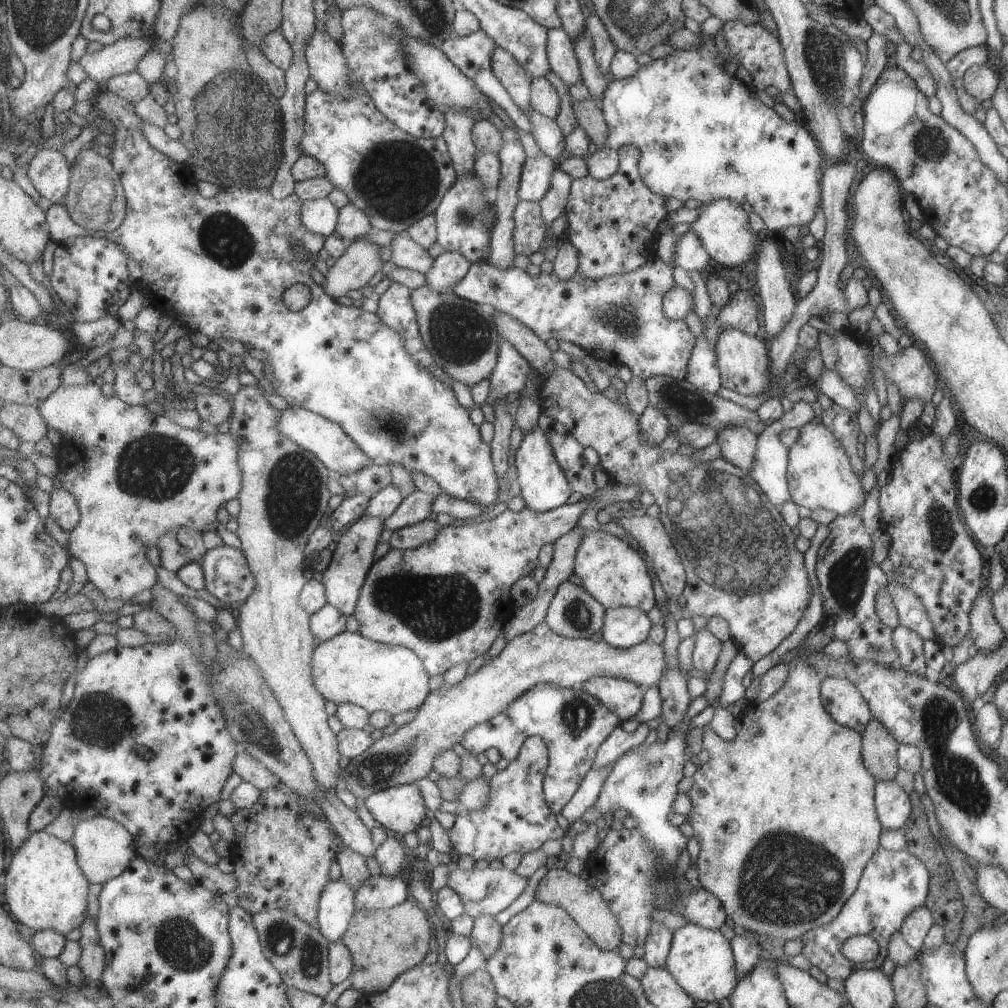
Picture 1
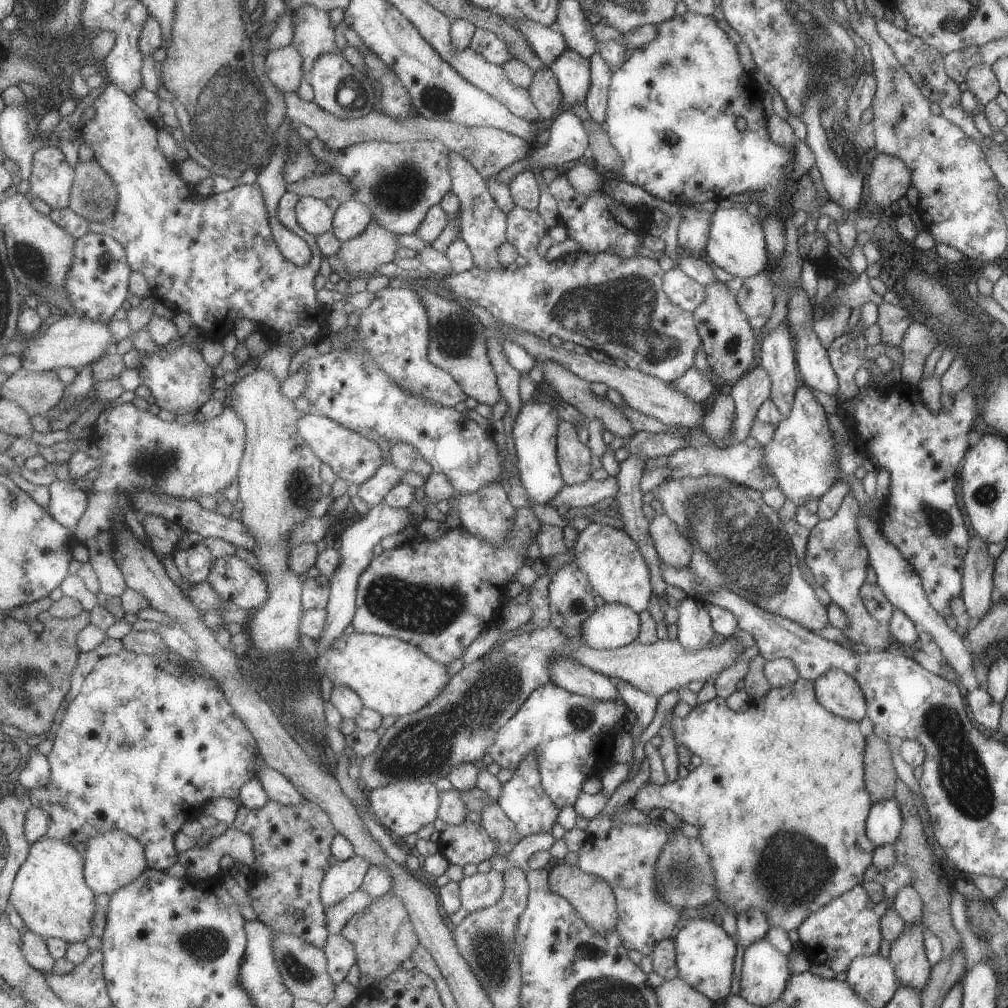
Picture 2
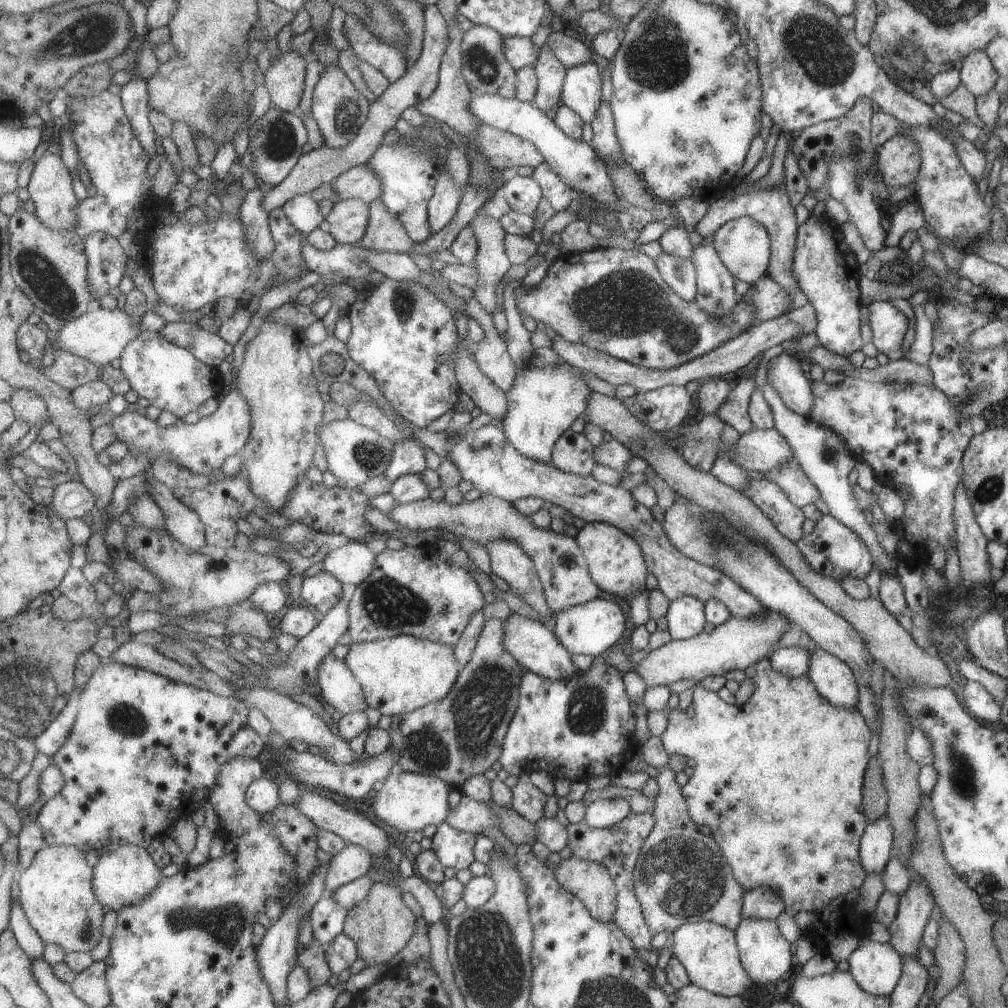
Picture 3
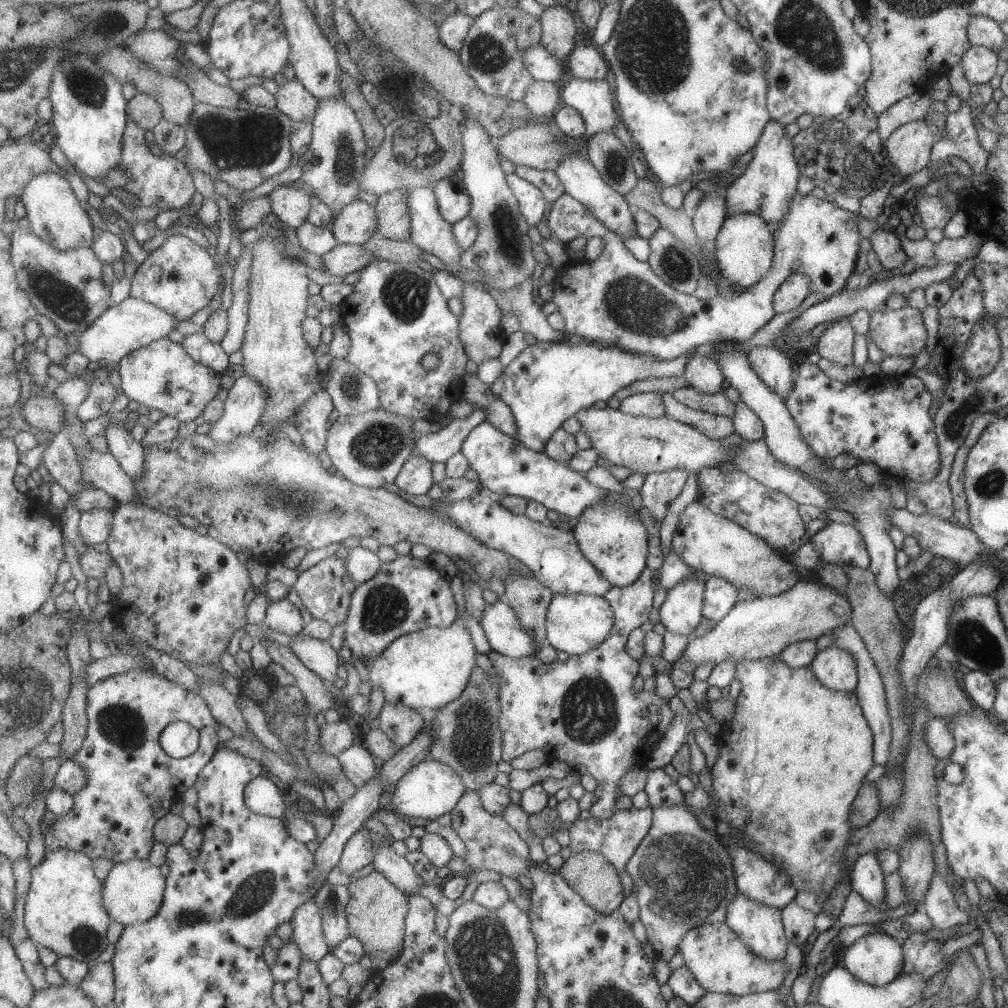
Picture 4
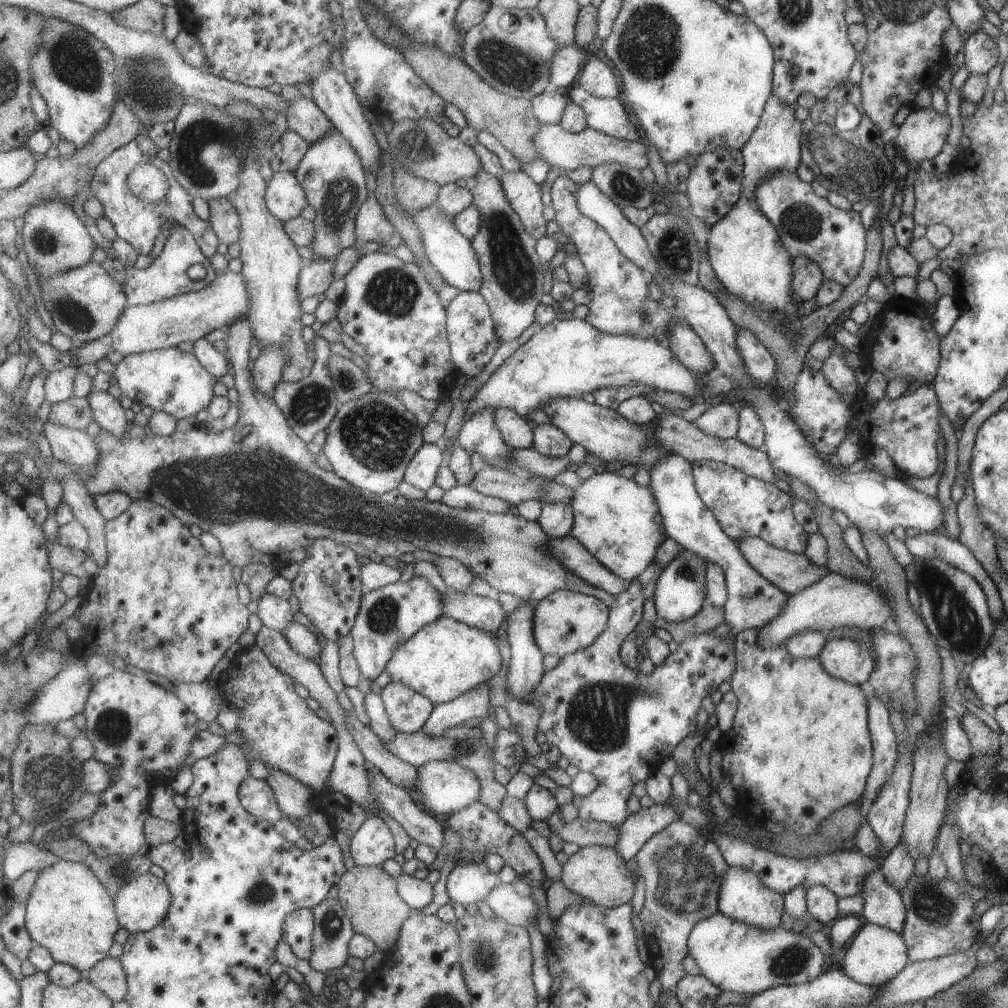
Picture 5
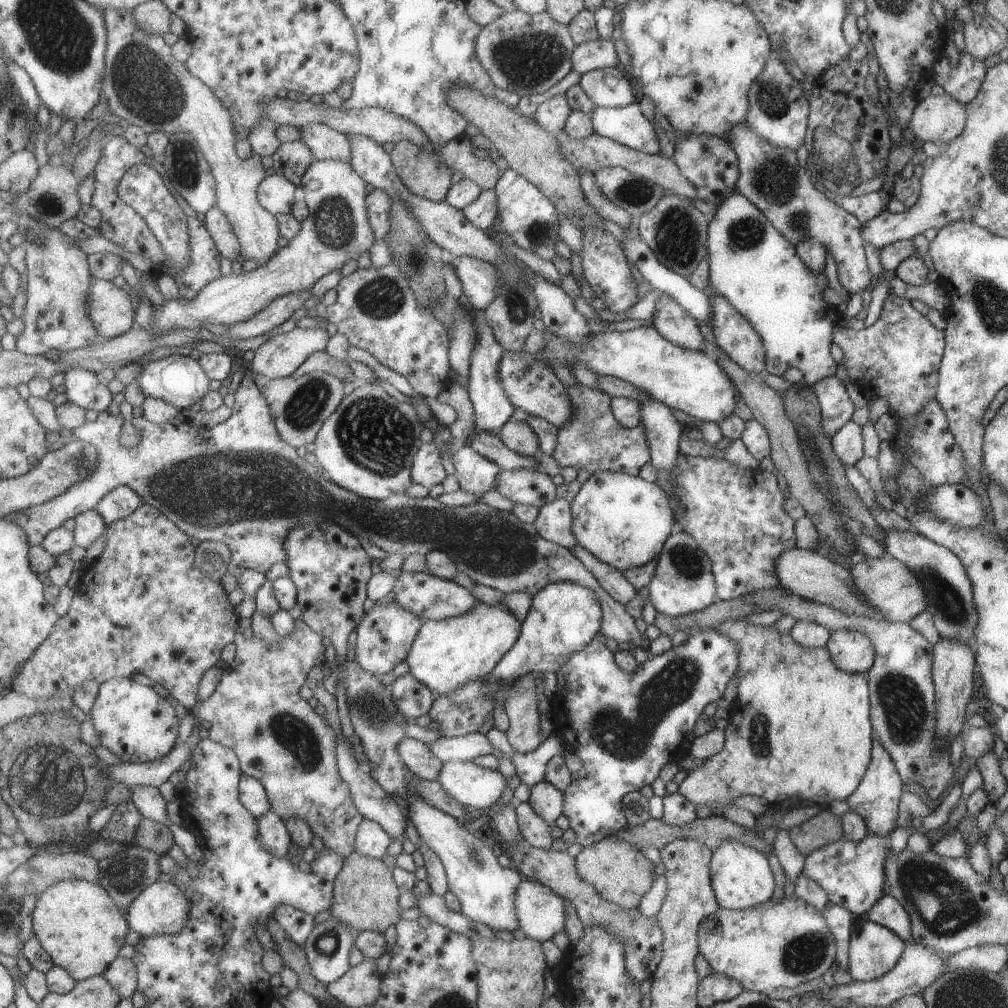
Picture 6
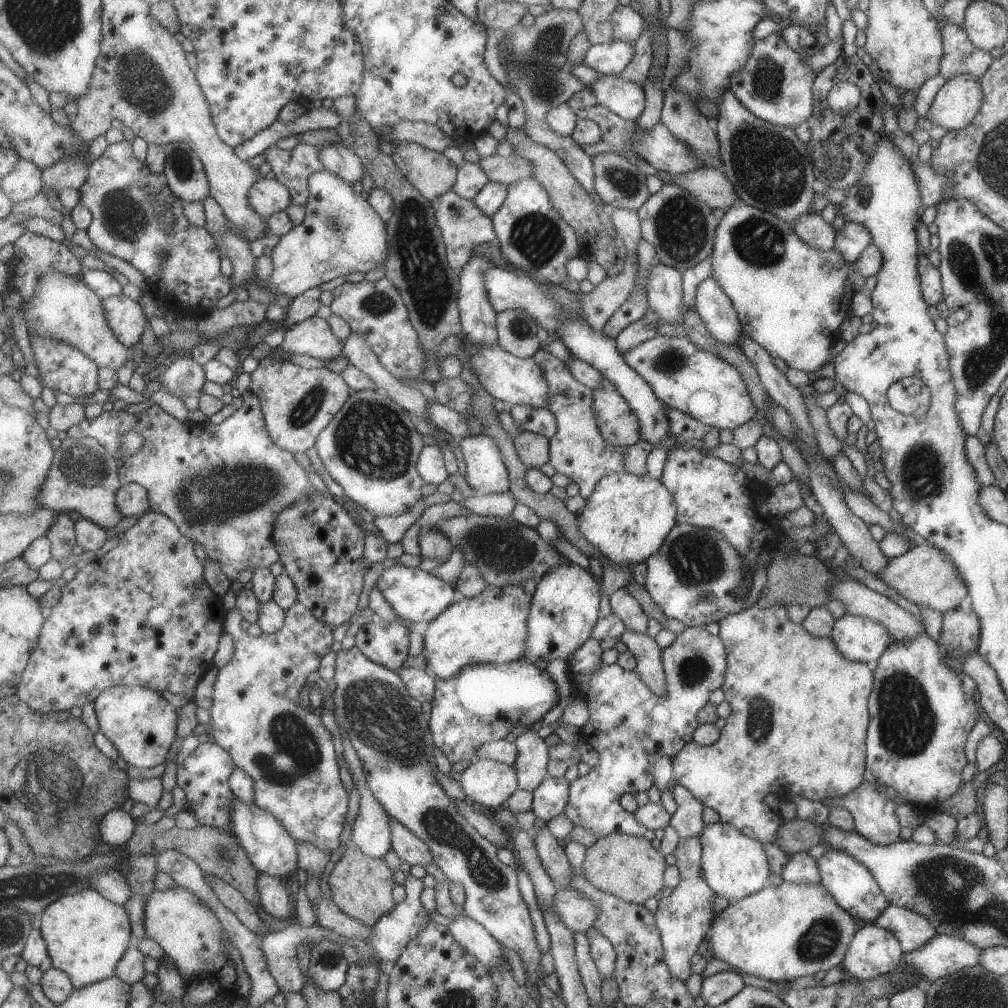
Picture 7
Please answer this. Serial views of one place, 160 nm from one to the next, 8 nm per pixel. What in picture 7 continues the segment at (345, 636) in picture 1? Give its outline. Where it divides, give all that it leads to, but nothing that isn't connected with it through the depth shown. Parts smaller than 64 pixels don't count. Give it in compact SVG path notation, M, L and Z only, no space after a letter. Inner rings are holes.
M516 584L503 588L487 585L473 598L459 597L429 623L423 636L427 670L435 677L448 679L468 664L505 664L523 659L528 650L528 620L533 599L524 585Z

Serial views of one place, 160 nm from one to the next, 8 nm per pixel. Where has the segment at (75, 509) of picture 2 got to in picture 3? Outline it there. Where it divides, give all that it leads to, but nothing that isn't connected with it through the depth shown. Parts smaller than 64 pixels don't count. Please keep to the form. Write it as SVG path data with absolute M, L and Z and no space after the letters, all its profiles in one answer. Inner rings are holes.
M79 478L70 480L53 488L54 496L51 507L61 518L84 519L97 509L96 494Z

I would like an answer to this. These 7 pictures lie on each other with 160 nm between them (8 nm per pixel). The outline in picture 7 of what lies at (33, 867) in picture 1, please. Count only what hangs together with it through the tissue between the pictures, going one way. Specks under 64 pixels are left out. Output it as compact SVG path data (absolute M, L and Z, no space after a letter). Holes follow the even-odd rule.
M97 889L67 895L50 904L40 920L40 929L47 941L53 966L69 974L76 989L84 989L114 977L120 960L135 941L132 920L127 908L105 898Z

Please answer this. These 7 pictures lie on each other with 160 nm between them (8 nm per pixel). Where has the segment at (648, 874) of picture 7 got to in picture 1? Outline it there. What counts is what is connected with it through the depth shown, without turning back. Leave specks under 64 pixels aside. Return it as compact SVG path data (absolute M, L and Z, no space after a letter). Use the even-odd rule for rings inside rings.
M550 868L545 878L541 881L537 899L549 904L561 905L576 920L579 927L596 941L601 948L619 947L622 939L620 924L617 922L617 916L611 912L607 901L601 897L601 894L595 887L589 886L586 880L579 875L572 874L566 869Z

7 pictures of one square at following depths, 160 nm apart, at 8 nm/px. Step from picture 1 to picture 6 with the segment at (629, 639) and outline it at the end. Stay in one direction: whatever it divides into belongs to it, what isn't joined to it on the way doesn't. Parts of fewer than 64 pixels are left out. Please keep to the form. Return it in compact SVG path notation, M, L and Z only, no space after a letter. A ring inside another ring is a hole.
M573 581L549 584L534 596L529 616L523 621L520 639L489 677L498 683L506 683L529 673L557 674L572 654L587 647L599 634L602 618L603 606L589 587Z

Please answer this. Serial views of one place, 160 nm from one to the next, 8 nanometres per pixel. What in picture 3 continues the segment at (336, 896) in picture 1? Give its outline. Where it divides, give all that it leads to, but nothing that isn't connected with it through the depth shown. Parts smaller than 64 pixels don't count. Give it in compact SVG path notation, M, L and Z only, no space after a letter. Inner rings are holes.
M348 843L330 862L323 896L331 898L337 888L366 875L373 866L374 856L368 849Z

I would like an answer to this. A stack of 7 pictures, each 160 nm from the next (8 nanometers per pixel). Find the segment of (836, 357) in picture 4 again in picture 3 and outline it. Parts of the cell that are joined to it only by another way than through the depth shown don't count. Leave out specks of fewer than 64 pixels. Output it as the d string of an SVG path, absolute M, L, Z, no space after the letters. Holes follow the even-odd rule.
M809 210L808 218L805 222L797 225L796 237L792 257L790 258L791 276L798 282L798 287L809 304L815 309L817 326L814 333L819 344L837 354L837 356L847 357L855 350L861 350L864 344L860 337L859 304L858 304L858 282L860 278L859 265L849 246L843 241L843 234L839 229L839 224L830 219L826 213L819 216ZM609 247L578 254L560 254L539 284L515 292L515 306L570 341L653 370L669 369L693 360L757 323L754 322L753 307L745 299L738 300L728 313L720 317L710 315L699 309L694 300L686 301L675 294L661 278L653 259L633 249Z

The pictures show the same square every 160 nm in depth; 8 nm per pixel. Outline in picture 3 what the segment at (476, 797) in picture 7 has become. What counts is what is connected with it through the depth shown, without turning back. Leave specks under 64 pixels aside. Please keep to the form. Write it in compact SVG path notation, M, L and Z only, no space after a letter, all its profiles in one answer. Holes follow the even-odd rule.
M393 771L377 787L373 798L373 810L379 819L397 830L398 837L404 834L411 835L429 824L438 826L448 820L452 812L449 808L449 792L452 789L452 785L435 775Z

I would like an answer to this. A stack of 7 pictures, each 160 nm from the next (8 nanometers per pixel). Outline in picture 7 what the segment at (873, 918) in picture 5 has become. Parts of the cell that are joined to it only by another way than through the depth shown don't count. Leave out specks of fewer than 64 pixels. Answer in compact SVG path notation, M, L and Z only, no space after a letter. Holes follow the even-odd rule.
M891 904L873 924L888 930L897 939L903 953L911 952L939 935L926 916Z

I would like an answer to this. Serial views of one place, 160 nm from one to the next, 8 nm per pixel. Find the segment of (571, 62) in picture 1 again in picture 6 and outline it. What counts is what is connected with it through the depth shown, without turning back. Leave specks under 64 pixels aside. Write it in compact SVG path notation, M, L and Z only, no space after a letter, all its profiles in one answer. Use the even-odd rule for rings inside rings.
M631 103L619 108L595 107L595 110L589 115L592 129L599 136L614 140L618 145L648 154L661 155L659 141L653 131L652 124L641 114L637 103Z

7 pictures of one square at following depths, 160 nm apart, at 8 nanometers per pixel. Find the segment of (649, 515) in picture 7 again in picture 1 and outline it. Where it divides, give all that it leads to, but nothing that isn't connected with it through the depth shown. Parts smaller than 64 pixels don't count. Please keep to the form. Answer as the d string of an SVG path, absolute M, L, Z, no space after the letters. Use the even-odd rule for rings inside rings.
M596 529L587 531L577 545L574 572L583 588L604 605L605 610L616 606L631 607L646 613L655 606L653 582L642 556L613 534Z

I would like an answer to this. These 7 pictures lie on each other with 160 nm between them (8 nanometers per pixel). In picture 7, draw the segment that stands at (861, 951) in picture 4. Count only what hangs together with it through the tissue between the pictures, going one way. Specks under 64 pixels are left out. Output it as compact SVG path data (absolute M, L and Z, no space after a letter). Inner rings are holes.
M865 924L853 934L841 968L859 980L874 979L895 969L902 953L897 939L888 930Z

